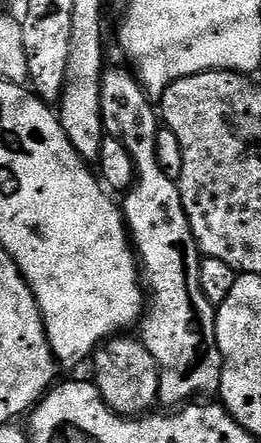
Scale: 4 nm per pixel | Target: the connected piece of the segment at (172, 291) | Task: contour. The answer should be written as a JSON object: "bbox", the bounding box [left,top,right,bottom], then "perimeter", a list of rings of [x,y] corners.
{"bbox":[101,67,221,410],"perimeter":[[[106,67],[103,78],[101,79],[101,105],[103,106],[103,126],[105,127],[105,135],[110,140],[118,140],[127,150],[127,154],[131,154],[131,162],[135,179],[132,188],[123,196],[123,215],[125,218],[125,227],[129,229],[129,238],[133,241],[133,251],[137,253],[139,267],[147,285],[147,311],[144,313],[143,319],[140,321],[139,339],[145,345],[145,349],[149,351],[155,358],[157,363],[157,373],[159,374],[159,390],[157,391],[158,401],[163,405],[166,404],[166,409],[176,410],[192,401],[194,398],[201,398],[204,392],[220,389],[221,387],[221,351],[217,345],[217,313],[215,305],[207,302],[207,298],[203,294],[203,286],[199,286],[199,266],[202,262],[202,255],[197,250],[197,243],[191,234],[191,226],[187,222],[187,214],[183,210],[183,202],[181,201],[181,189],[178,181],[167,178],[167,174],[163,174],[163,166],[159,166],[159,158],[155,154],[155,138],[157,137],[157,129],[159,127],[159,112],[155,107],[154,101],[148,94],[145,93],[145,88],[137,82],[137,77],[133,75],[128,67],[113,68]]]}

